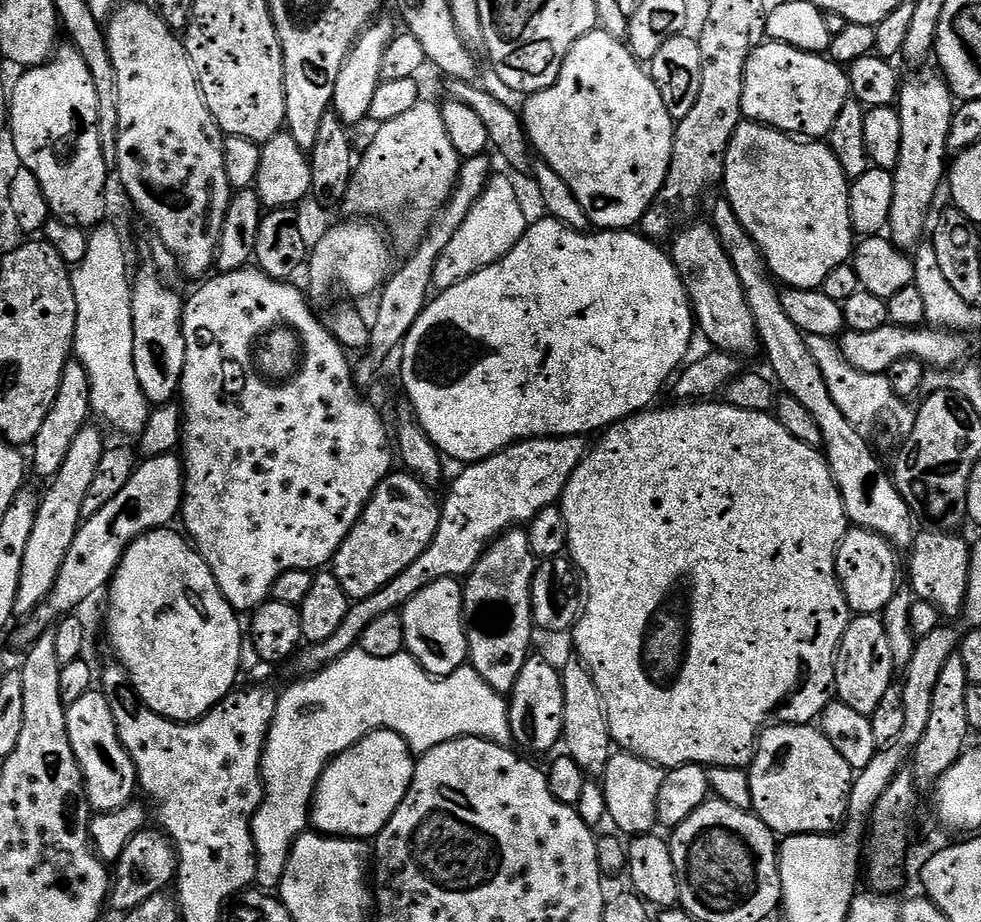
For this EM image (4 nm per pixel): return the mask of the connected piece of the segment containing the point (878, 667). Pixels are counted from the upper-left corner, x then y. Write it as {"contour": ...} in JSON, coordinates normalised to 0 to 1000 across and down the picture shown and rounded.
{"contour":[[[870,667],[864,674],[864,682],[852,709],[851,754],[866,770],[888,779],[891,770],[899,761],[903,748],[911,740],[909,728],[915,725],[915,718],[909,713],[907,692],[903,692],[903,679],[896,667]]]}

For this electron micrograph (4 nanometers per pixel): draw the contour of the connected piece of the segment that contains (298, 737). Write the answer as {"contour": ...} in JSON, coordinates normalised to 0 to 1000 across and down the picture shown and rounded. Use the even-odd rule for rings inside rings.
{"contour":[[[364,701],[328,728],[306,735],[299,746],[284,752],[279,783],[273,793],[273,804],[269,807],[269,821],[265,828],[269,844],[269,869],[257,884],[257,908],[261,913],[261,957],[266,964],[279,965],[284,962],[299,913],[306,903],[315,901],[318,869],[330,832],[371,798],[386,794],[389,790],[407,796],[424,818],[451,809],[451,805],[470,803],[473,798],[490,798],[492,803],[515,809],[523,806],[518,759],[504,749],[479,722],[445,735],[436,732],[415,706],[407,707],[402,714],[377,714],[377,709]]]}

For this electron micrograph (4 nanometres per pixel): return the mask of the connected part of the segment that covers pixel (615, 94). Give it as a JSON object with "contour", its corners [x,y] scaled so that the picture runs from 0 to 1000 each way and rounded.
{"contour":[[[615,33],[597,36],[593,41],[589,41],[589,46],[585,46],[581,59],[577,59],[575,70],[567,88],[557,98],[541,101],[535,108],[538,110],[534,113],[534,121],[532,117],[532,138],[538,146],[539,157],[544,162],[545,168],[547,165],[550,168],[549,172],[554,177],[560,178],[565,184],[565,189],[569,189],[569,193],[573,193],[573,197],[577,197],[577,202],[581,202],[585,215],[589,215],[589,223],[593,223],[593,228],[597,228],[600,244],[612,249],[647,248],[659,232],[661,225],[669,218],[671,209],[677,205],[677,194],[681,191],[681,181],[685,175],[685,155],[689,149],[689,134],[683,119],[679,119],[679,115],[675,111],[675,102],[671,102],[671,93],[665,88],[657,70],[644,60],[639,47],[633,40],[623,39],[622,36]]]}

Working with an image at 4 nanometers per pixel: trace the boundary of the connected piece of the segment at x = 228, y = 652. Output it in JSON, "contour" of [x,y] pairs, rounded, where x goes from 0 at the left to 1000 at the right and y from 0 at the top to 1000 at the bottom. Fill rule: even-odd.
{"contour":[[[174,572],[158,573],[156,577],[145,579],[126,598],[126,604],[122,613],[118,615],[118,621],[114,625],[114,631],[109,639],[110,646],[110,694],[114,697],[114,703],[118,706],[121,719],[129,727],[135,734],[135,743],[141,754],[143,761],[149,765],[155,772],[162,777],[168,777],[170,781],[180,783],[199,783],[206,780],[219,764],[224,762],[233,751],[242,745],[241,732],[245,729],[245,672],[246,669],[230,653],[226,640],[222,640],[222,631],[218,631],[218,623],[214,614],[204,604],[199,593],[194,592],[182,576],[175,577]]]}

